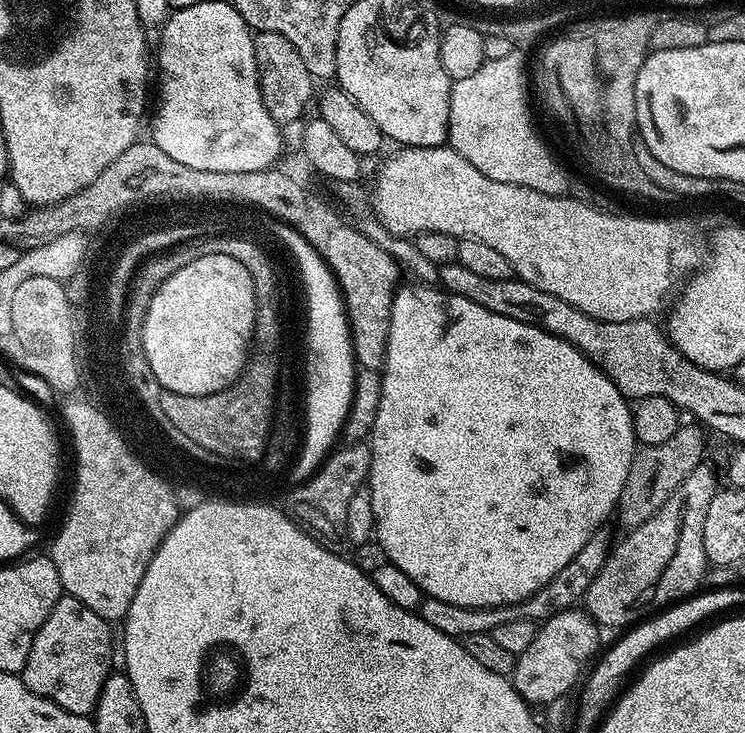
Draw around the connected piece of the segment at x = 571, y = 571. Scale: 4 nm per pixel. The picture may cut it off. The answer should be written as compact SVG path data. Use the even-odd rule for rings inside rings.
M605 529L595 532L590 541L586 542L586 546L546 586L530 598L523 600L522 603L507 604L506 607L472 608L453 606L450 602L442 602L441 599L425 597L418 608L418 614L434 629L442 630L444 634L450 634L456 639L465 638L474 633L491 633L495 626L500 626L505 622L520 620L543 622L548 620L554 614L562 613L583 601L586 590L589 589L590 583L594 582L594 578L598 576L598 571L608 557L611 542L606 533Z

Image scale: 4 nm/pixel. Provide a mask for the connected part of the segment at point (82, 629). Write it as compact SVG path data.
M61 595L46 622L42 622L34 634L22 673L24 685L67 712L79 716L95 713L98 694L111 669L114 632L108 628L111 628L109 621L94 614L90 606L78 602L73 596Z

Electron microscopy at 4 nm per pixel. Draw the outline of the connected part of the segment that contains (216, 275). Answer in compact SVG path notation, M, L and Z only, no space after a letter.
M206 254L202 258L194 258L194 262L186 262L182 270L174 270L166 282L158 286L158 290L150 298L150 306L138 328L138 348L144 352L145 360L150 364L154 377L160 383L161 389L173 392L179 396L215 396L232 387L240 379L241 372L250 355L250 345L254 340L256 330L256 291L250 278L250 270L238 262L238 258L230 258L230 254Z

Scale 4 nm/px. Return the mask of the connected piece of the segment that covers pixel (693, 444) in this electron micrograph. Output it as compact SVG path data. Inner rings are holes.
M695 423L690 425L681 424L674 435L661 444L644 446L637 451L632 459L630 474L626 474L626 486L622 486L622 494L618 505L618 517L625 524L625 529L640 528L642 522L646 522L682 486L682 482L696 468L705 463L704 460L704 435L703 427Z

